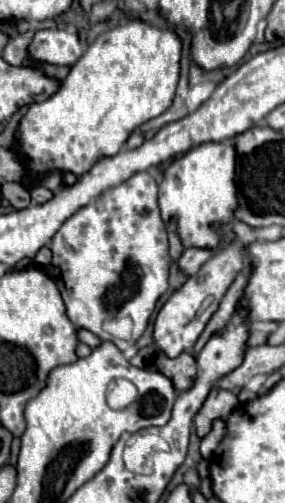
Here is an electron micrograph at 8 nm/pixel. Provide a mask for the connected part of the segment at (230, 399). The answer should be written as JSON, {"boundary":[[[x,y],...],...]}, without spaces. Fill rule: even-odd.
{"boundary":[[[211,390],[205,404],[195,414],[197,436],[201,438],[201,436],[209,434],[211,424],[215,420],[225,420],[237,404],[239,404],[239,400],[237,400],[237,396],[233,392],[229,392],[229,390]]]}

